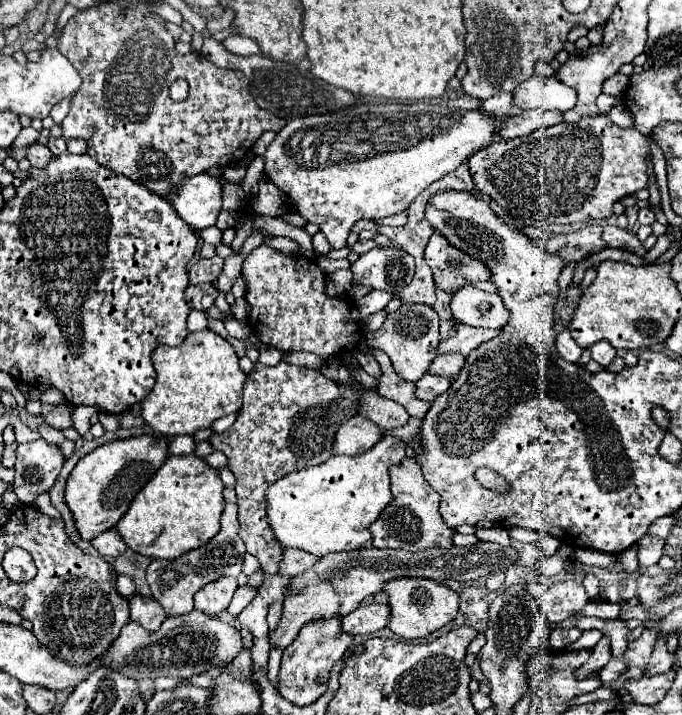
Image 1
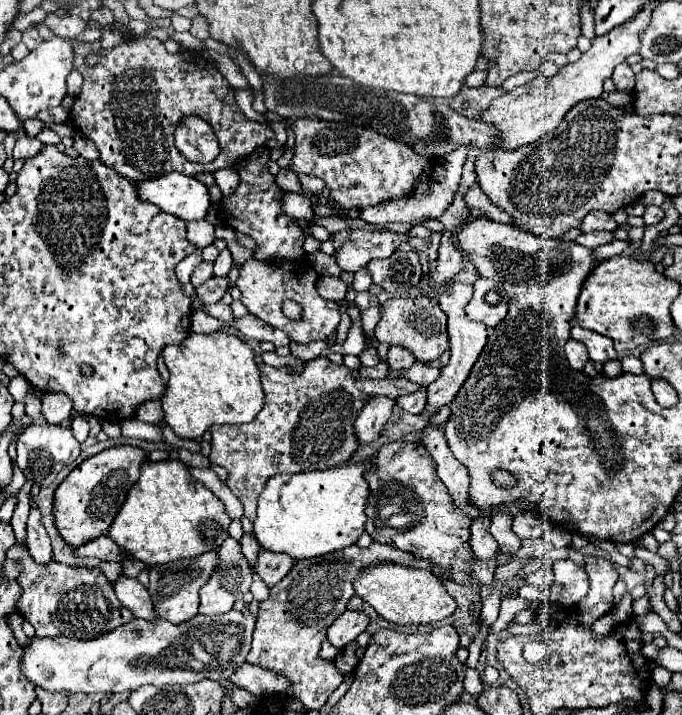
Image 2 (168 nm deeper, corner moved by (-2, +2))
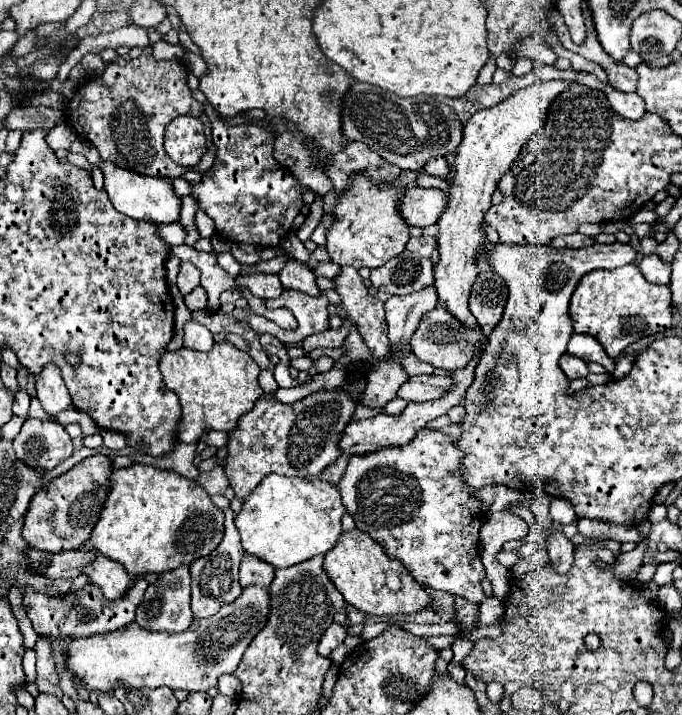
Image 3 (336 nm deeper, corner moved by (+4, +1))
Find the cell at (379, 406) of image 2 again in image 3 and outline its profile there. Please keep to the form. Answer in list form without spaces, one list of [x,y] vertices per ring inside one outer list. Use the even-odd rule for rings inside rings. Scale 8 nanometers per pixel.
[[[398,359],[380,361],[366,377],[366,391],[360,403],[382,409],[390,399],[396,397],[396,391],[408,381],[408,377],[410,375],[404,371]]]

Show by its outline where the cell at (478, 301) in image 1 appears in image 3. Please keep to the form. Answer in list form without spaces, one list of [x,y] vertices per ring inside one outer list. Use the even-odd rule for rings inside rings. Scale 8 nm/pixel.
[[[482,271],[470,289],[470,313],[476,317],[484,331],[492,331],[502,319],[508,299],[508,289],[498,273]]]

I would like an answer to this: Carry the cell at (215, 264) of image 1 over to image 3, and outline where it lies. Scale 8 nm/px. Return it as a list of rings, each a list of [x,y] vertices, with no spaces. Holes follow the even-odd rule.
[[[180,261],[180,271],[178,271],[178,277],[176,277],[176,285],[178,285],[182,295],[190,293],[192,289],[196,289],[200,285],[200,271],[192,263]]]

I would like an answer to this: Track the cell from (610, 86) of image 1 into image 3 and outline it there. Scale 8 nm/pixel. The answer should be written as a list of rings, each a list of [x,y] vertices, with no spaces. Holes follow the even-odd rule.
[[[610,59],[610,63],[606,65],[604,71],[608,73],[608,81],[610,81],[610,85],[612,85],[614,89],[626,91],[626,93],[636,91],[638,75],[636,75],[636,71],[630,69],[628,65],[624,65],[624,63],[612,63],[612,59]]]

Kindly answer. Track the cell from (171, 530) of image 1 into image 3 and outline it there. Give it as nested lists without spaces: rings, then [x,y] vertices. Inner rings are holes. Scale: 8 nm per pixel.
[[[150,465],[112,469],[110,493],[100,513],[90,545],[102,555],[120,561],[130,577],[164,573],[212,553],[224,535],[224,513],[214,507],[198,481]]]

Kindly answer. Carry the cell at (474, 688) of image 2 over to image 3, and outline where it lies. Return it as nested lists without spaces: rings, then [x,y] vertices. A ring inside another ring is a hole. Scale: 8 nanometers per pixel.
[[[456,639],[456,641],[452,643],[452,651],[454,651],[452,661],[454,661],[454,663],[462,663],[462,657],[466,657],[466,655],[470,653],[472,645],[474,645],[472,641],[466,641],[466,639]]]

